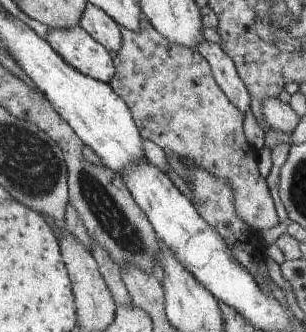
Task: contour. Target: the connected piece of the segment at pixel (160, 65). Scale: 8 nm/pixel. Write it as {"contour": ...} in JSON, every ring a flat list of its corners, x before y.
{"contour":[[145,16,141,18,139,30,123,27,120,29,122,45,114,58,113,80,108,83,129,107,141,138,155,142,166,155,177,156,185,167,195,164,207,170,209,174,213,174,214,177,229,180,235,198,235,210,249,228,262,231,277,226,279,215,271,198,266,178,261,177,259,173,256,150,247,142,243,134,244,115,217,86,209,62,199,54,197,49,173,44,168,38,159,34]]}

